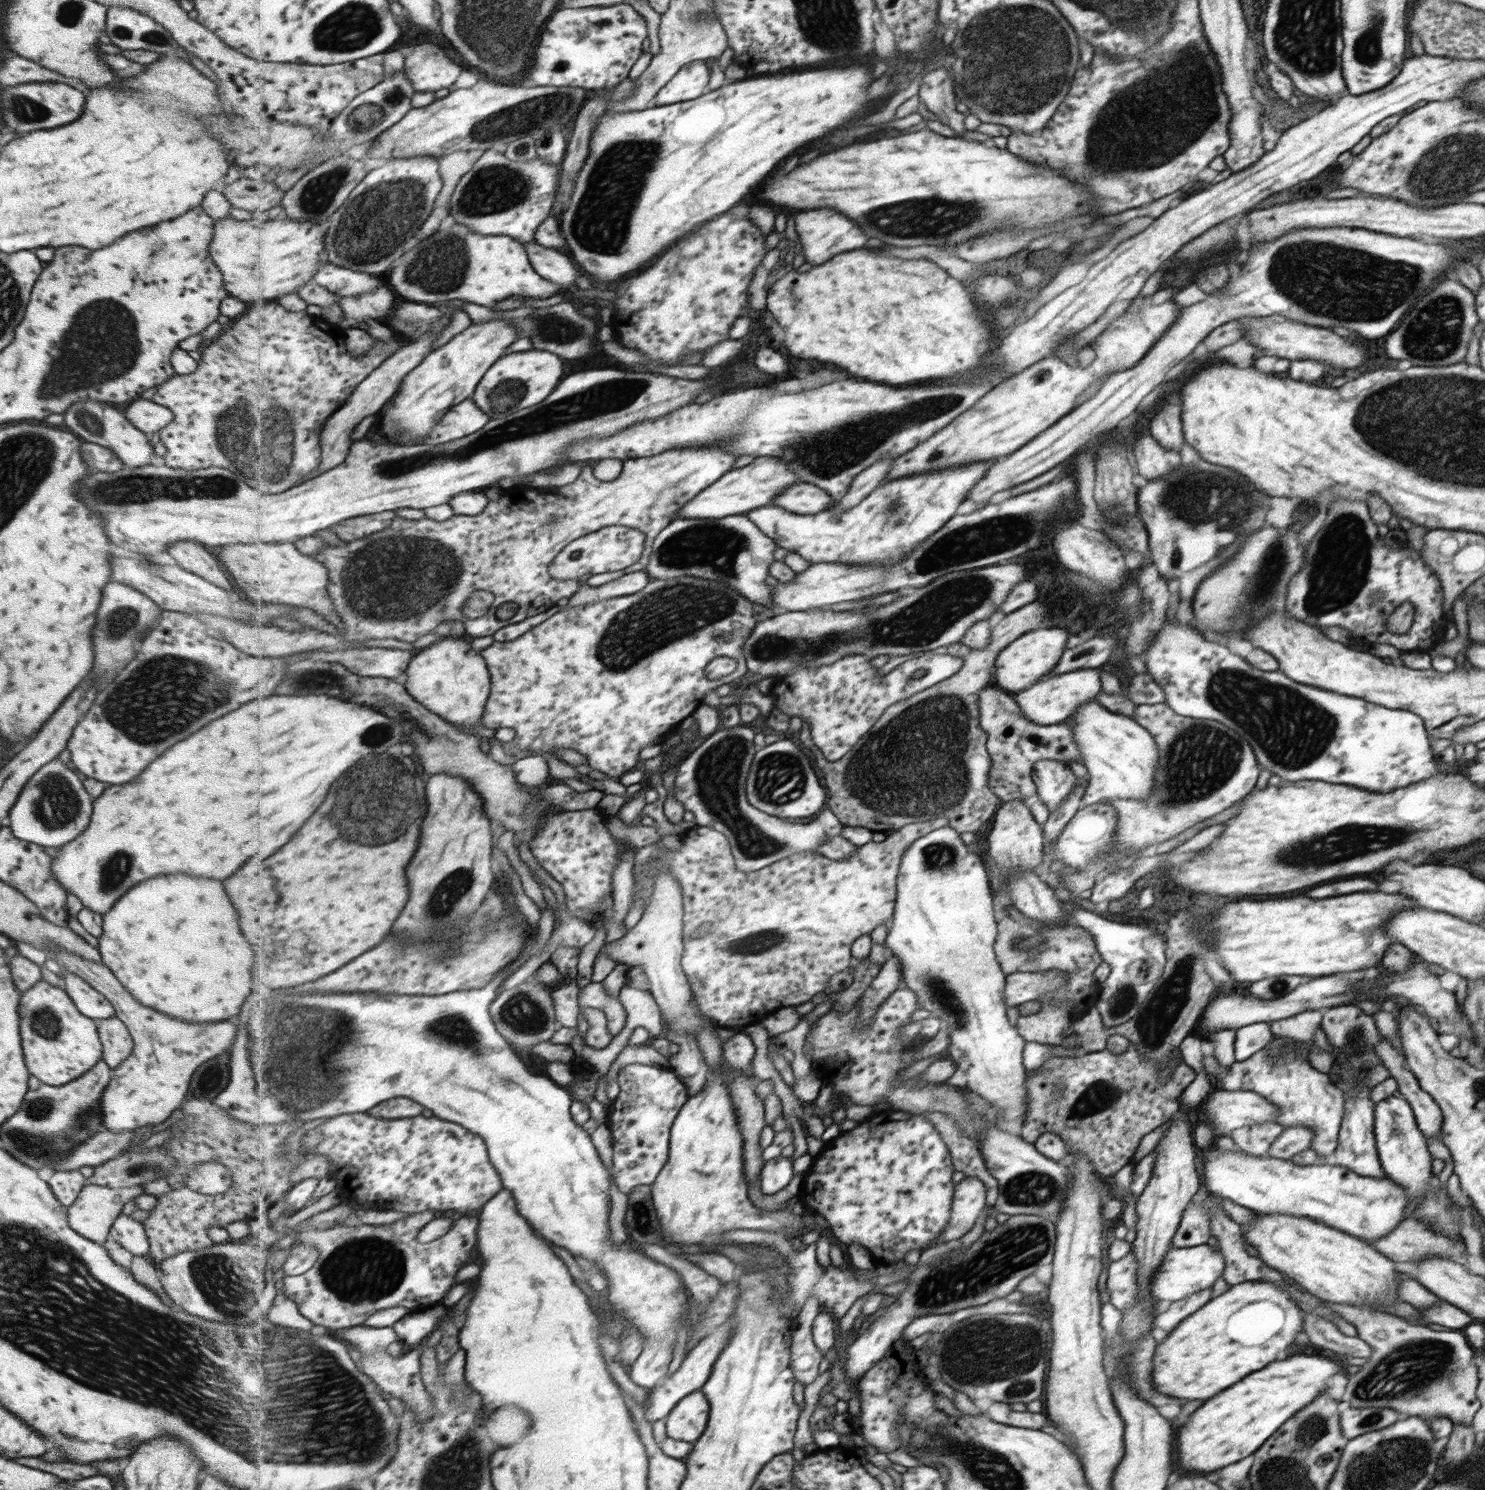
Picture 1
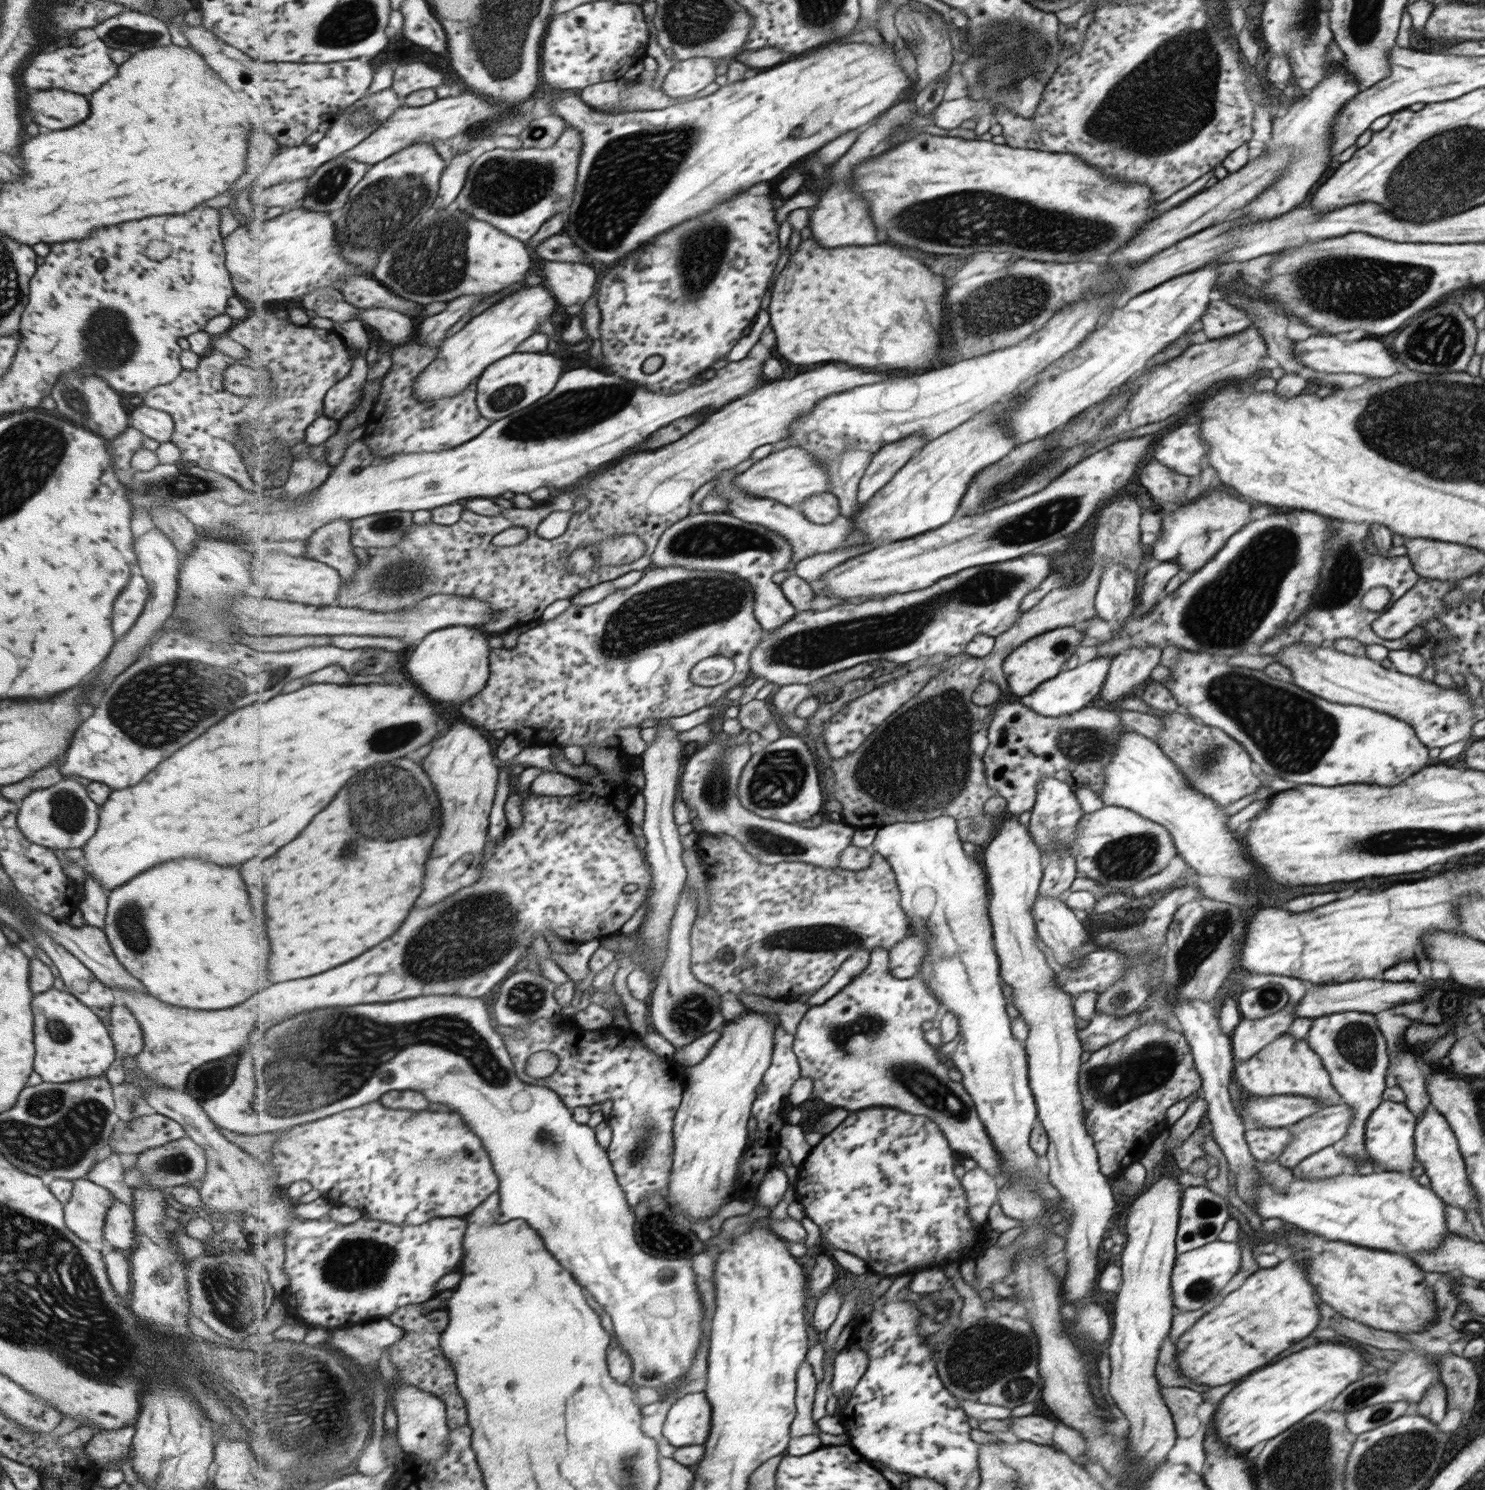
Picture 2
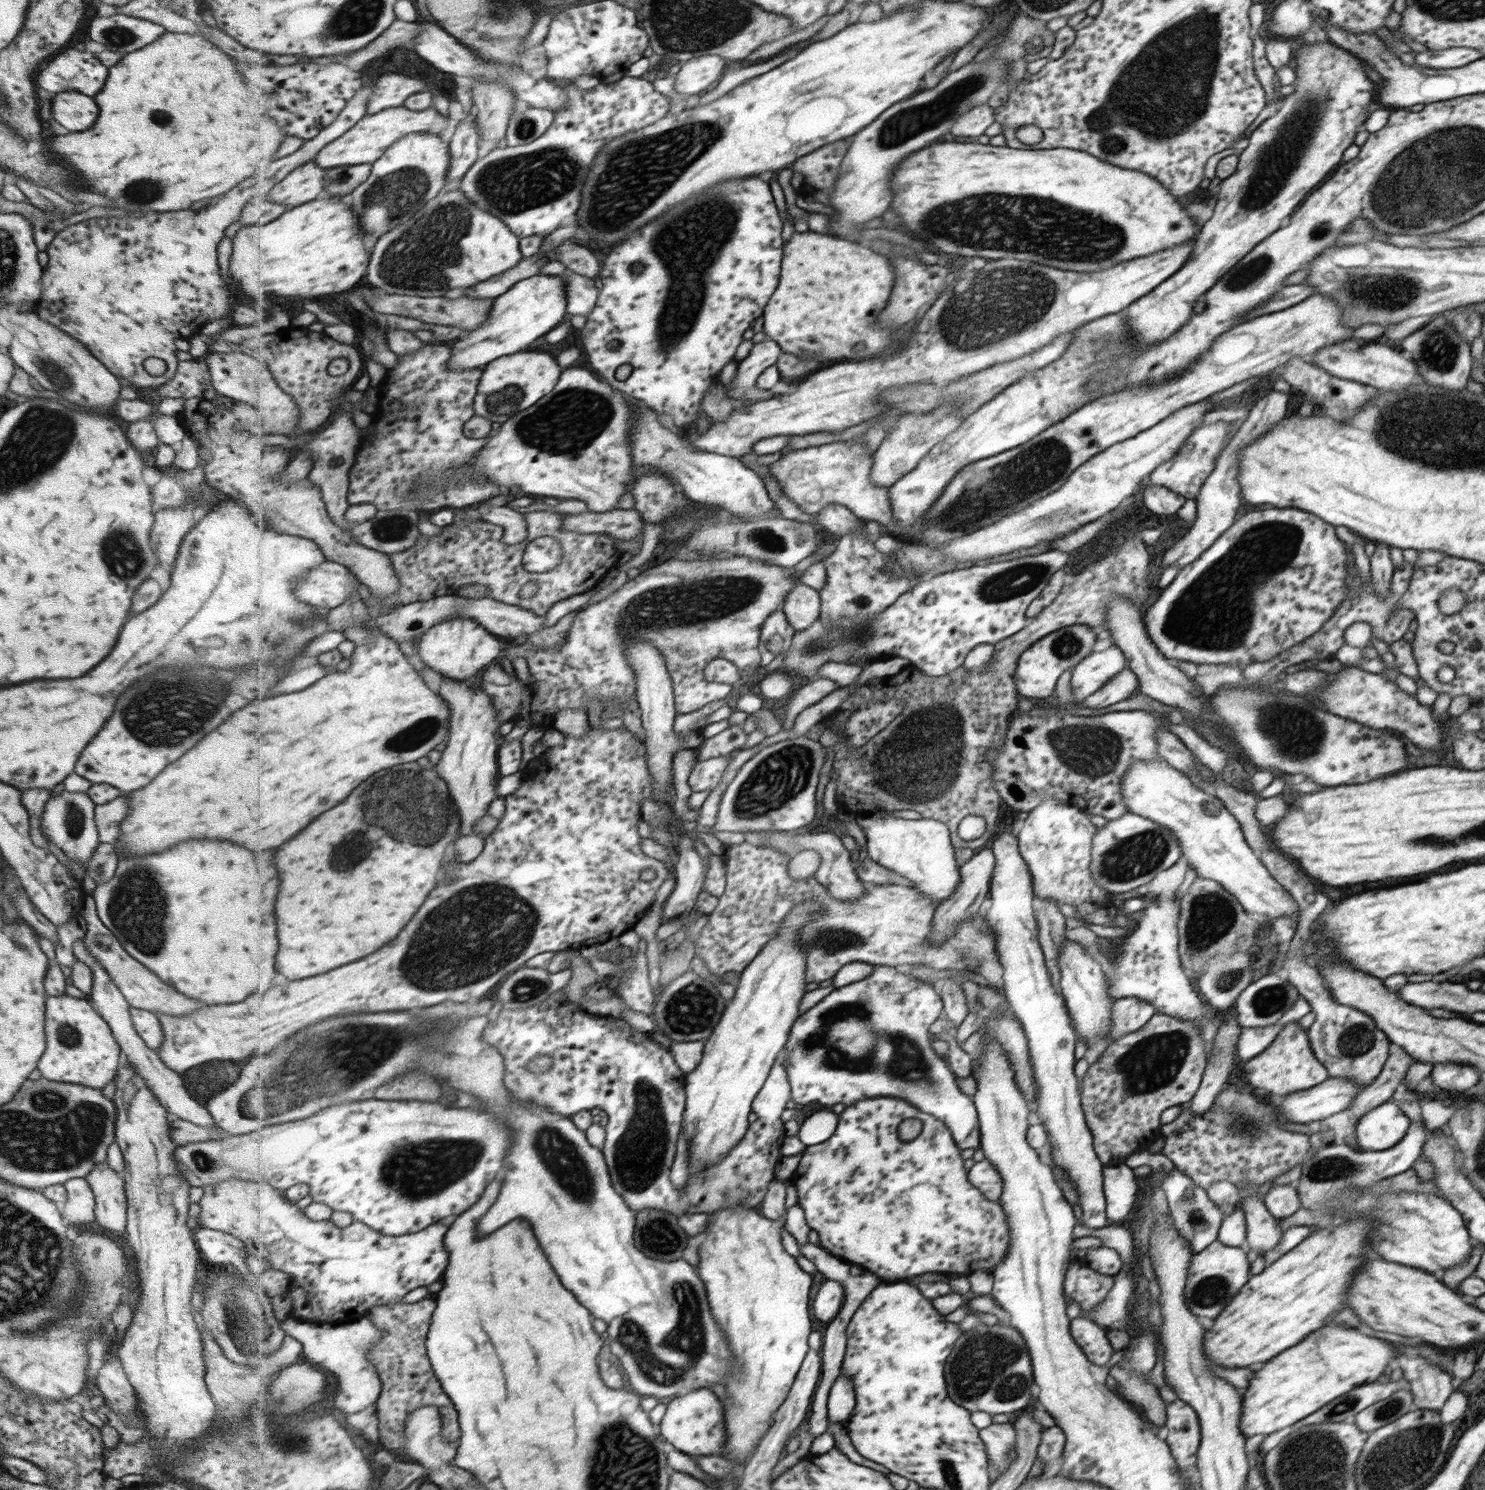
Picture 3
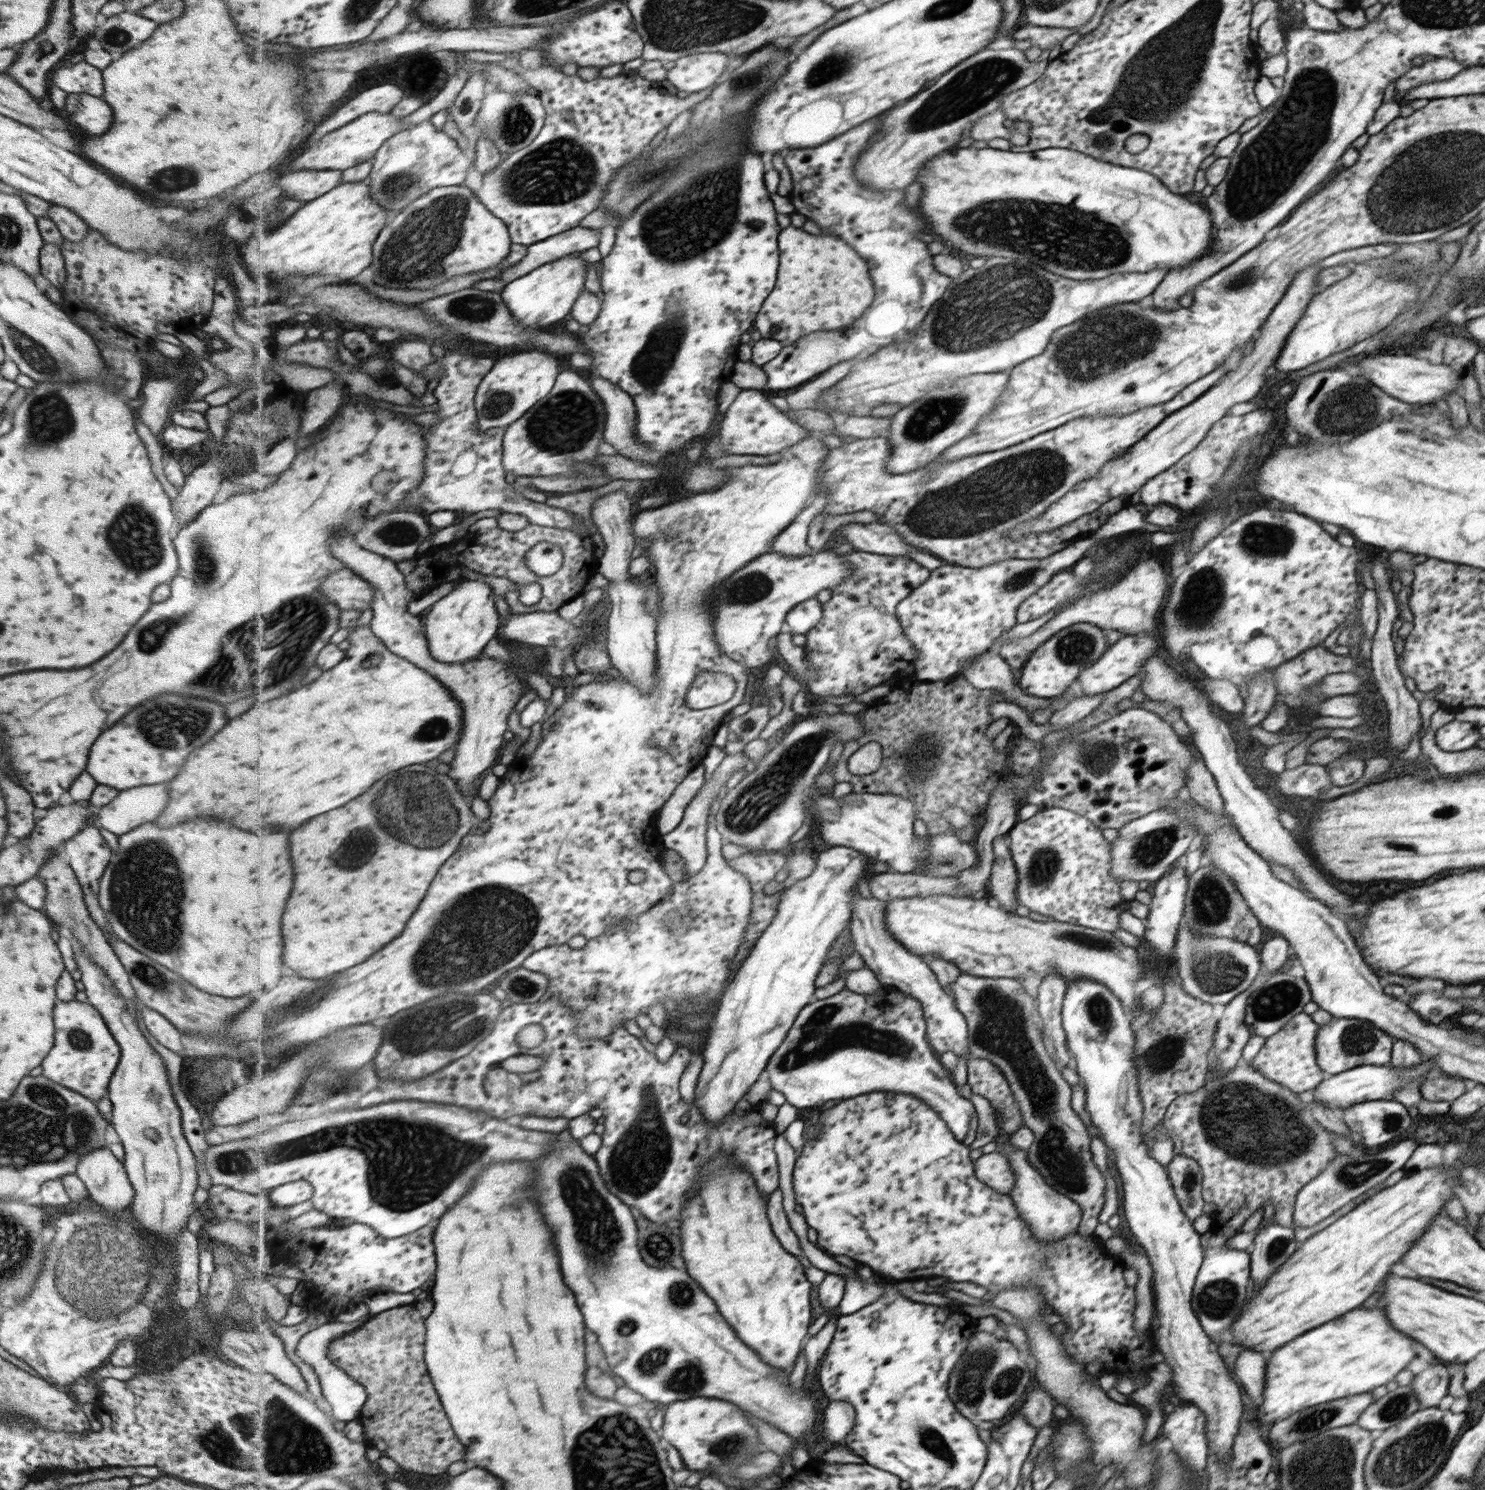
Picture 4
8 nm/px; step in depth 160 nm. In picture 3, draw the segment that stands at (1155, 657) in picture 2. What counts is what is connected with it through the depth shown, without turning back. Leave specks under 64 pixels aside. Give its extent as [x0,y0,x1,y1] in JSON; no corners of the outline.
[1077,666,1138,708]

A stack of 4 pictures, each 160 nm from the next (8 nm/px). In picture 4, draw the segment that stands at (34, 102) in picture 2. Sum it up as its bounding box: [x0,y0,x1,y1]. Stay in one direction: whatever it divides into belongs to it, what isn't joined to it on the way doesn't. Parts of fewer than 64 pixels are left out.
[63,94,111,134]

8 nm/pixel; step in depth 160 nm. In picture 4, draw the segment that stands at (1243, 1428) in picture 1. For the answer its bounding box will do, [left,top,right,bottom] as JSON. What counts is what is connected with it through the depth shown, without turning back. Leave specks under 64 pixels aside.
[1255,1306,1415,1424]

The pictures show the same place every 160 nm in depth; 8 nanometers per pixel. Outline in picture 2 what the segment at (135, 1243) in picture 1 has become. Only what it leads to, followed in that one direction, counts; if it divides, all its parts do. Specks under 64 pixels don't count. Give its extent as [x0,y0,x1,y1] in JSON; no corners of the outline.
[102,1199,135,1250]

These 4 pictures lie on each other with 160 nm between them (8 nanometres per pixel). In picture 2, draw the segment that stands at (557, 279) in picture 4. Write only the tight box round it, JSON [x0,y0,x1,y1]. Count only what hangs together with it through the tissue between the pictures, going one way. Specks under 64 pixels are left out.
[416,284,559,403]

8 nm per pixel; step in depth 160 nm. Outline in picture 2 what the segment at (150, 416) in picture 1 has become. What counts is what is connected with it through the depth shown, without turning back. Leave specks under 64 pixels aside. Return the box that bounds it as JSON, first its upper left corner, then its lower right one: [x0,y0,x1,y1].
[128,404,173,443]

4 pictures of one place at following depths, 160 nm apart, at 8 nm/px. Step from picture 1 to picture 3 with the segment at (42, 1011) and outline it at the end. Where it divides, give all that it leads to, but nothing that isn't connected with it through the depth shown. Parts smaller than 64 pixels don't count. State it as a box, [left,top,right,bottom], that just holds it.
[37,994,120,1089]

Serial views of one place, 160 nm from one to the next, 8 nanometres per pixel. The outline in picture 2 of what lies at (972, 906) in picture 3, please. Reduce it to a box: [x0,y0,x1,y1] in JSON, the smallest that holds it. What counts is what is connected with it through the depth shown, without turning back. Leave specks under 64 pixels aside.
[889,935,927,979]

